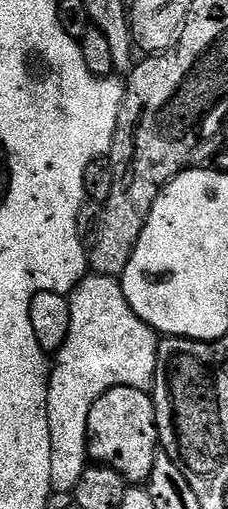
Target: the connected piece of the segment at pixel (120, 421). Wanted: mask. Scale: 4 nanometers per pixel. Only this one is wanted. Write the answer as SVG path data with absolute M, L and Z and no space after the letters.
M112 387L112 391L104 391L104 395L100 395L100 399L96 399L96 403L92 403L92 407L88 411L88 435L86 436L86 455L91 462L100 465L110 465L116 471L120 471L120 475L127 483L146 483L149 482L152 475L152 467L156 463L156 459L160 456L160 446L158 443L158 428L156 427L156 407L154 406L154 398L147 390L137 389L136 387Z

